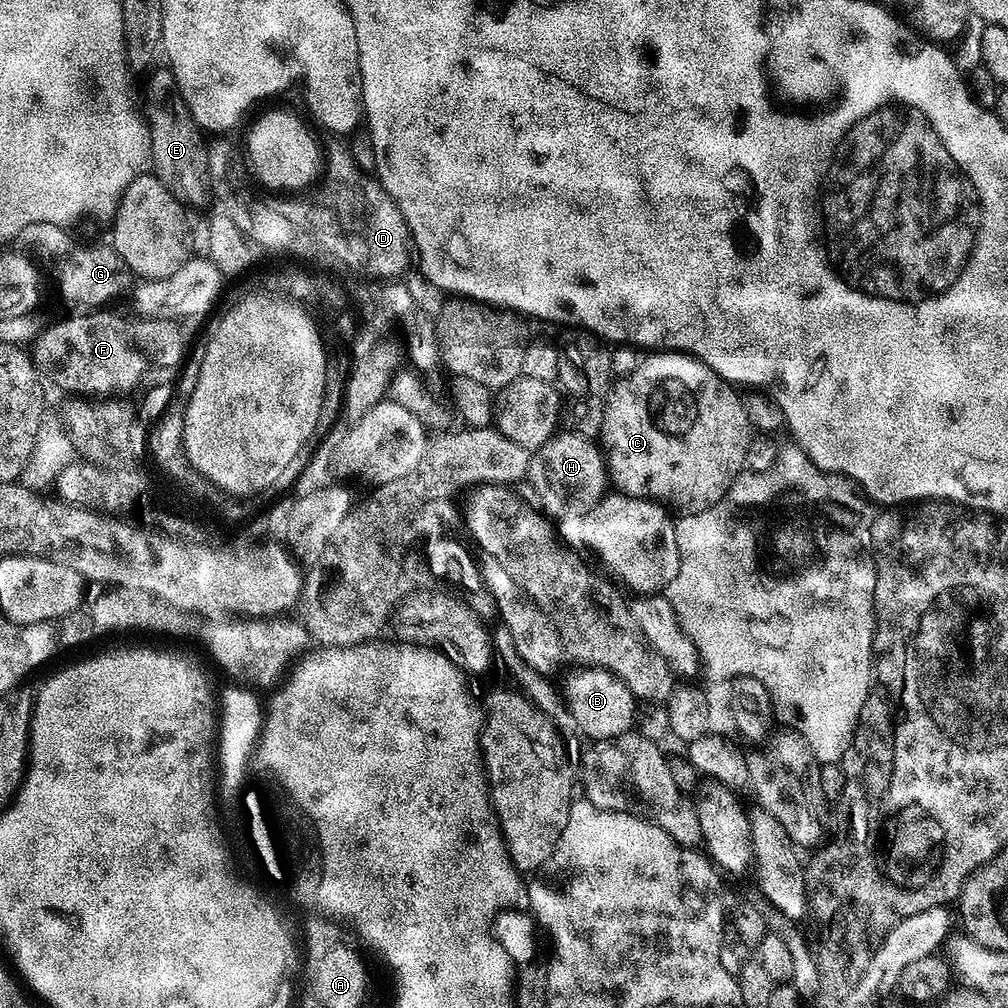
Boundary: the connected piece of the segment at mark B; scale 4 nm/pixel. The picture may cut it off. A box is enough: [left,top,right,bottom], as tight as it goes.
[562,667,638,741]

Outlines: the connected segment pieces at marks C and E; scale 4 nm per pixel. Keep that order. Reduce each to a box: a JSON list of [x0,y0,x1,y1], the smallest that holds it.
[[598,351,754,513],[142,66,210,205]]

